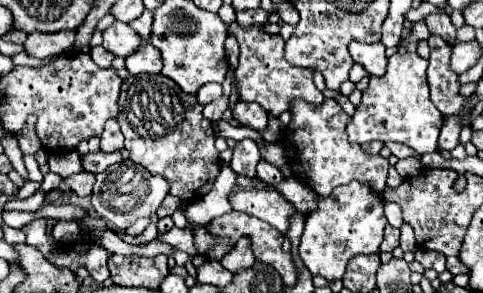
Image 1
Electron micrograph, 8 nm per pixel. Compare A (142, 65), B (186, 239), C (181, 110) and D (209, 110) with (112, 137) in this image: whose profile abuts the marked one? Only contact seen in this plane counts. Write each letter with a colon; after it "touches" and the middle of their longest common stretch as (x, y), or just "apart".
A: apart
B: apart
C: touches (121, 132)
D: apart

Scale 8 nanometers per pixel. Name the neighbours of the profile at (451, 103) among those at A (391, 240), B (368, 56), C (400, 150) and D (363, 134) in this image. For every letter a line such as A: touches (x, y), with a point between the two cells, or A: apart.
A: apart
B: apart
C: apart
D: touches (429, 92)

